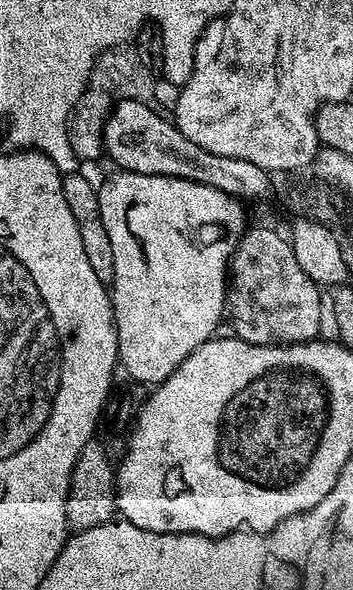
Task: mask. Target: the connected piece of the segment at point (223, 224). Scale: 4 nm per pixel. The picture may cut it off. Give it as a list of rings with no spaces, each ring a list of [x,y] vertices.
[[[117,171],[117,176],[109,175],[98,189],[100,197],[101,220],[110,236],[110,247],[114,250],[114,274],[110,285],[112,298],[112,313],[116,323],[116,354],[118,360],[127,367],[132,380],[137,384],[155,386],[161,384],[176,367],[185,360],[195,348],[202,346],[217,335],[216,327],[226,316],[226,291],[230,272],[232,251],[236,243],[246,231],[244,224],[244,208],[239,199],[229,196],[222,189],[215,189],[212,185],[202,182],[188,181],[186,178],[155,176],[154,174],[140,174],[127,171]]]

